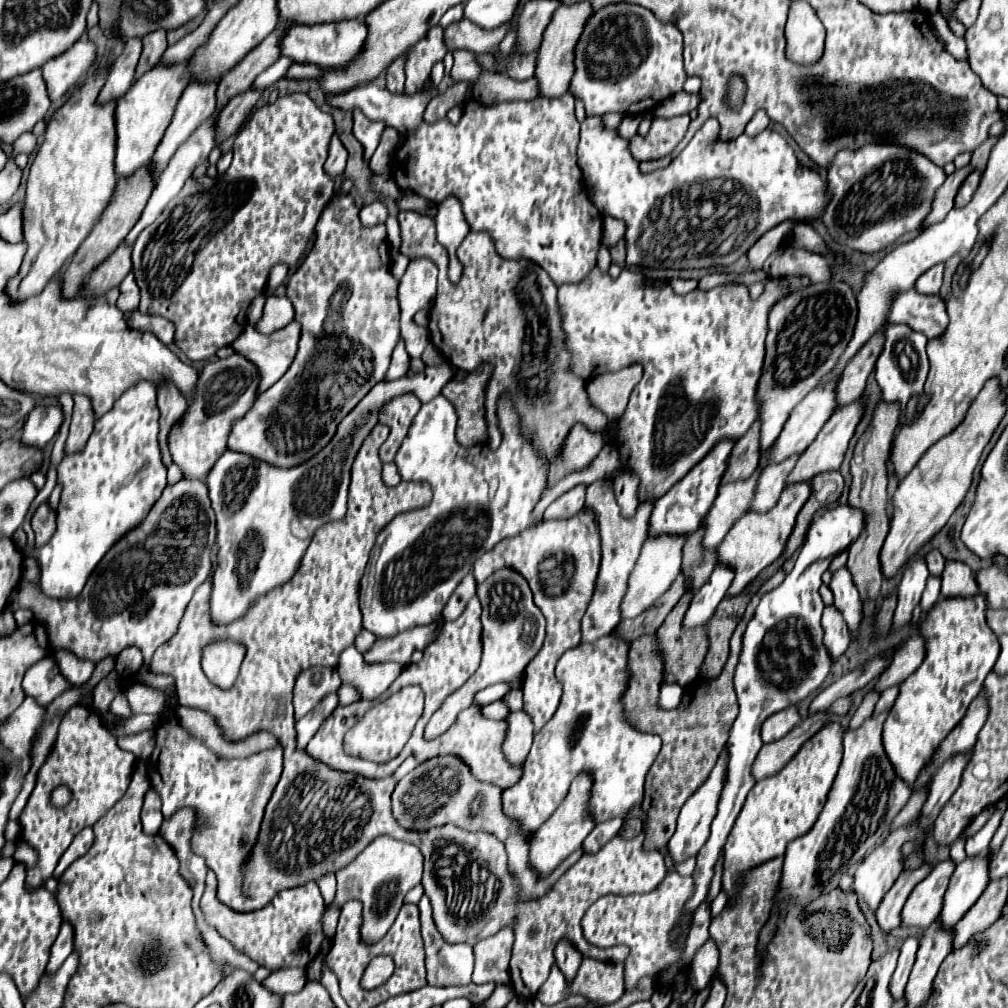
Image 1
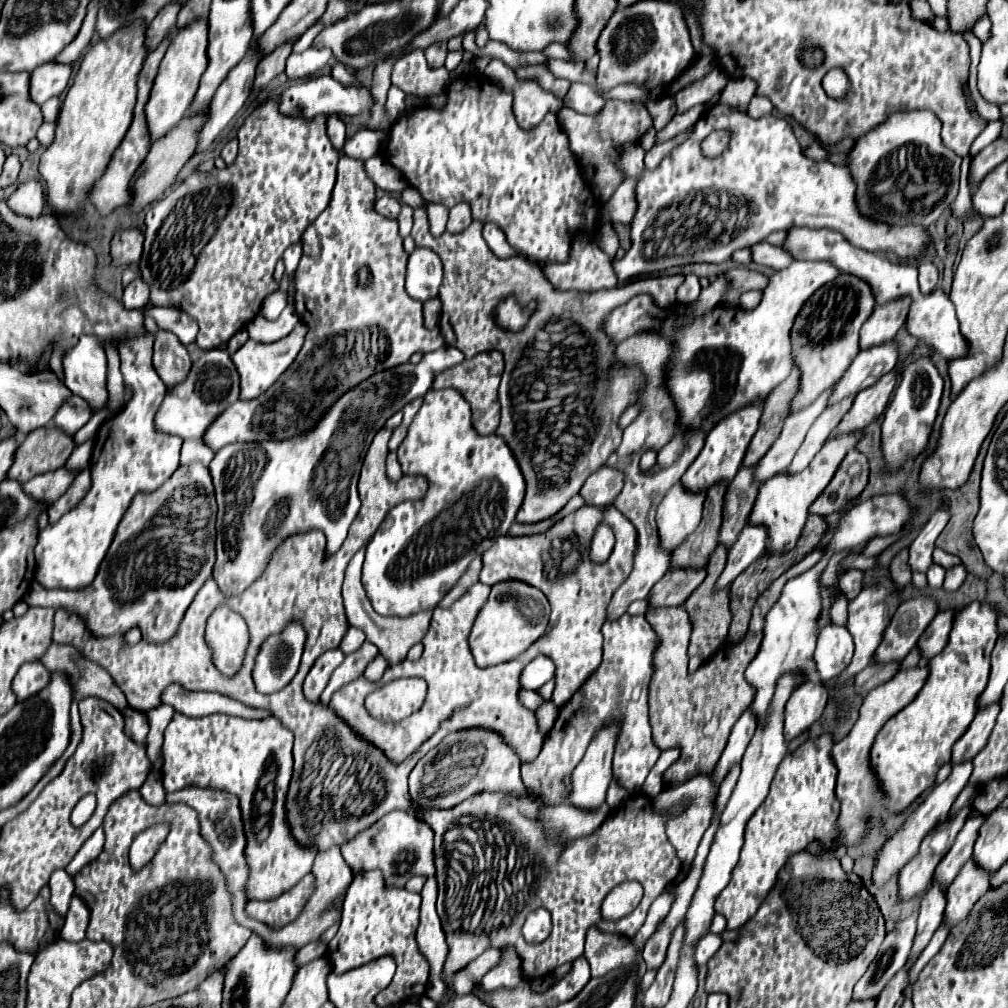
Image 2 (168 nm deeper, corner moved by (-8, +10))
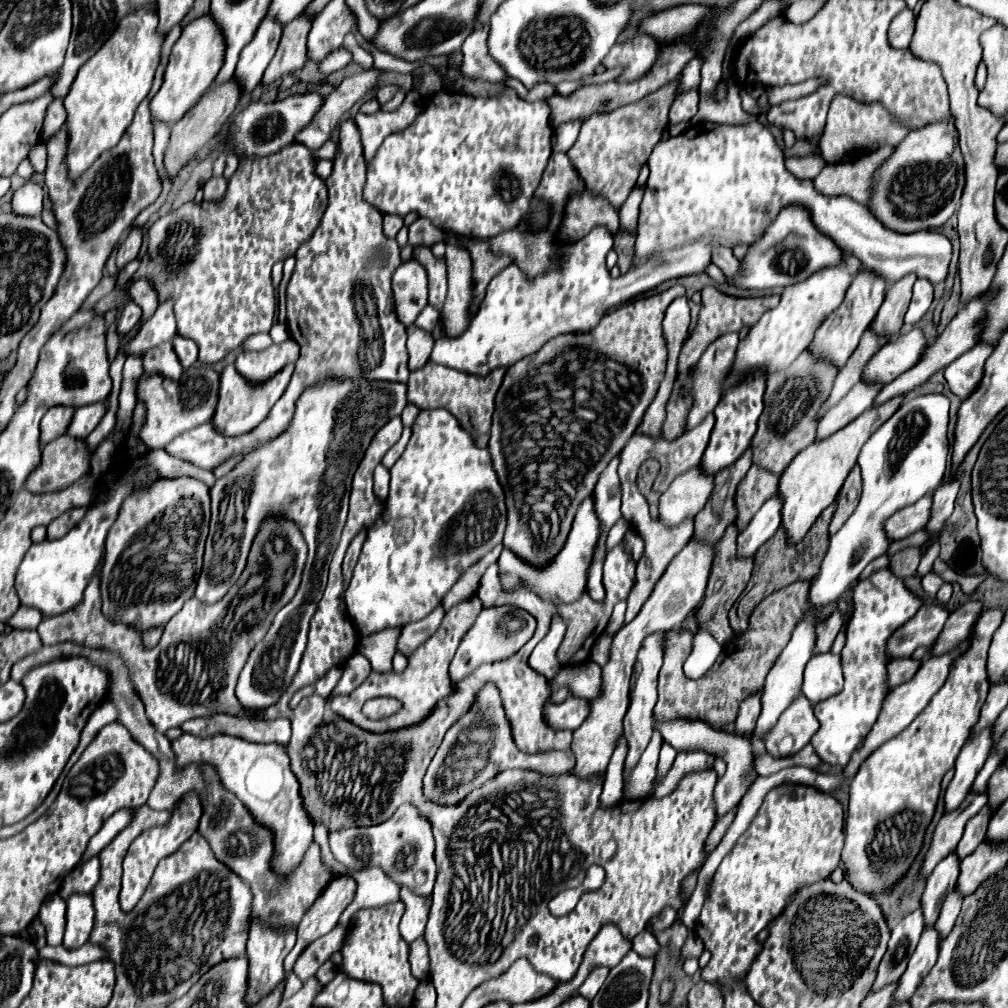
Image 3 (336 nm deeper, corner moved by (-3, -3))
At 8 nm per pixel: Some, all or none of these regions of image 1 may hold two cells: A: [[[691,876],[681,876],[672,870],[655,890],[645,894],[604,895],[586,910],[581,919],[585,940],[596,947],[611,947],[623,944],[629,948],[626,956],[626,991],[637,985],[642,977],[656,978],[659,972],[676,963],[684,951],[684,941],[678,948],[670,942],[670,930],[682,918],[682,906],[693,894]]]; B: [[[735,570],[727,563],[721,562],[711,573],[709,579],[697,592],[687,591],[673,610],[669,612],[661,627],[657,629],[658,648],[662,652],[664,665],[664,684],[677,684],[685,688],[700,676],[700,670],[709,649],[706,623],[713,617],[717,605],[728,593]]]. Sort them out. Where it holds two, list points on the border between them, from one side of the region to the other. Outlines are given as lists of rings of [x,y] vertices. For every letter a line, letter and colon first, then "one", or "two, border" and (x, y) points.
A: one
B: two, border (694, 592), (684, 612), (682, 625), (685, 629), (701, 625), (705, 626)

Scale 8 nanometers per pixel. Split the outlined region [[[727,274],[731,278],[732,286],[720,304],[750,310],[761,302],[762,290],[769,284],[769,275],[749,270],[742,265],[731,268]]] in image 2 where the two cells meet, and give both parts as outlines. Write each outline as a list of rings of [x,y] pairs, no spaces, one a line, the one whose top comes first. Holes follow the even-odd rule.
[[[742,265],[731,268],[727,274],[731,278],[732,286],[720,302],[725,306],[740,306],[740,296],[743,293],[750,290],[764,290],[769,284],[769,275],[749,270]]]
[[[762,290],[746,291],[740,296],[740,307],[748,309],[756,307],[762,299]]]

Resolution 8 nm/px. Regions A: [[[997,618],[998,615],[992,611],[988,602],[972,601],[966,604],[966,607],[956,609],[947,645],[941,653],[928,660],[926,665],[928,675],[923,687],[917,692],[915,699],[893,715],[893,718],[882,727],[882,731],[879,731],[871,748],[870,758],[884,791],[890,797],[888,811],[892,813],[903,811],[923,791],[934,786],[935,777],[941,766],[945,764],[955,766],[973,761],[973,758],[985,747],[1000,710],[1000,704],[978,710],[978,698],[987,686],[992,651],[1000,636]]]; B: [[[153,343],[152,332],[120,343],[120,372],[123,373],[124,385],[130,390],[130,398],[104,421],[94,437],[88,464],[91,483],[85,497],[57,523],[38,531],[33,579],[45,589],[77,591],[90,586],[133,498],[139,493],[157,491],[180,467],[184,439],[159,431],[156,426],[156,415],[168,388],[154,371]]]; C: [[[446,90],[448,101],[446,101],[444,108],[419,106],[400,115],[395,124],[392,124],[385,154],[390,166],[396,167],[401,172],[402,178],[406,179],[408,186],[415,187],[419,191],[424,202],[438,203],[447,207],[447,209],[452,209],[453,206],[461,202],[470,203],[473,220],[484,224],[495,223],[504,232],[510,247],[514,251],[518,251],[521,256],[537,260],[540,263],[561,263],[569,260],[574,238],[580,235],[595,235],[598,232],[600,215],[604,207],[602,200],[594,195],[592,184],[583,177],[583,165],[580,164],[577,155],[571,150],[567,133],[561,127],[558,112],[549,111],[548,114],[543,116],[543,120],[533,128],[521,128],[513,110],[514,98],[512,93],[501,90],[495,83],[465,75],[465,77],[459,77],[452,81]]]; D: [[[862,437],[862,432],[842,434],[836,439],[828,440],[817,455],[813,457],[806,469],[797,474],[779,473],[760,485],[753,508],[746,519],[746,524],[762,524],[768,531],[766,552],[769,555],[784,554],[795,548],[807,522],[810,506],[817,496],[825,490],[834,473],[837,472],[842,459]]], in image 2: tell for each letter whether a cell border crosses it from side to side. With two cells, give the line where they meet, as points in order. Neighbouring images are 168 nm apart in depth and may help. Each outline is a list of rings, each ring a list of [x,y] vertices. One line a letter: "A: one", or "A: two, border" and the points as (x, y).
A: two, border (978, 710), (964, 733), (952, 745), (950, 763)
B: one
C: one
D: one

